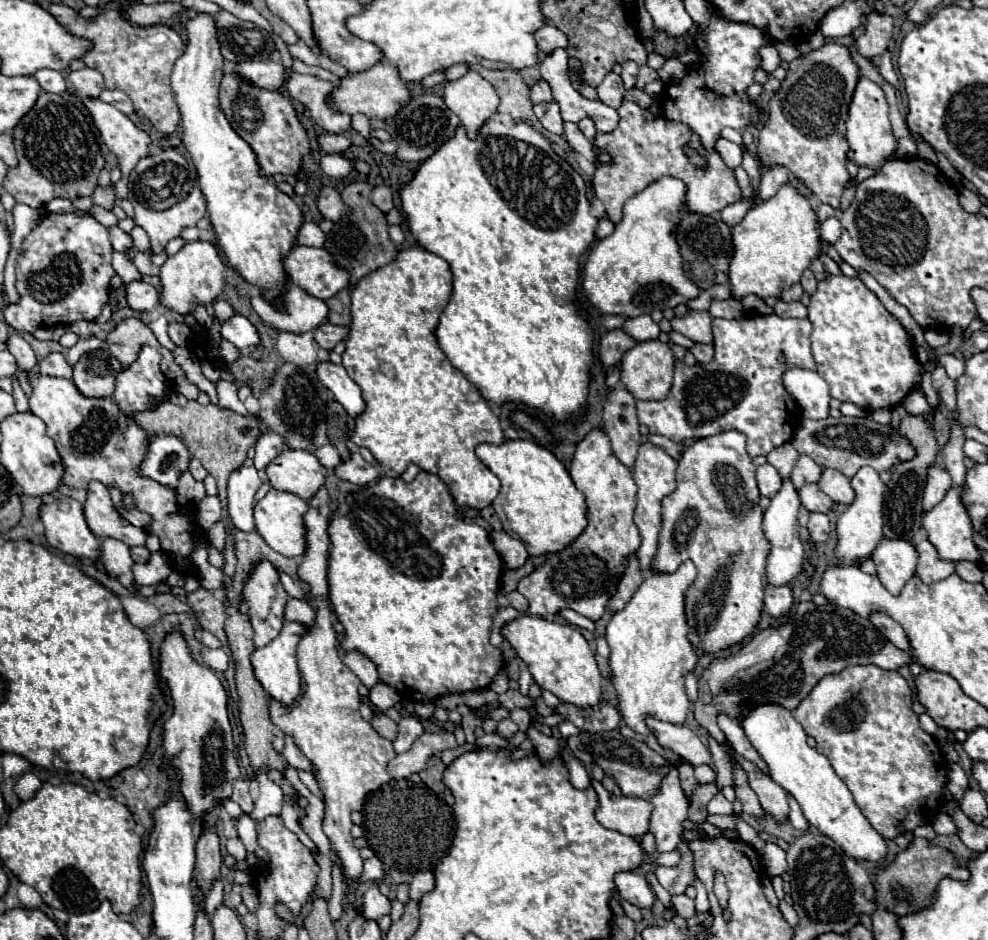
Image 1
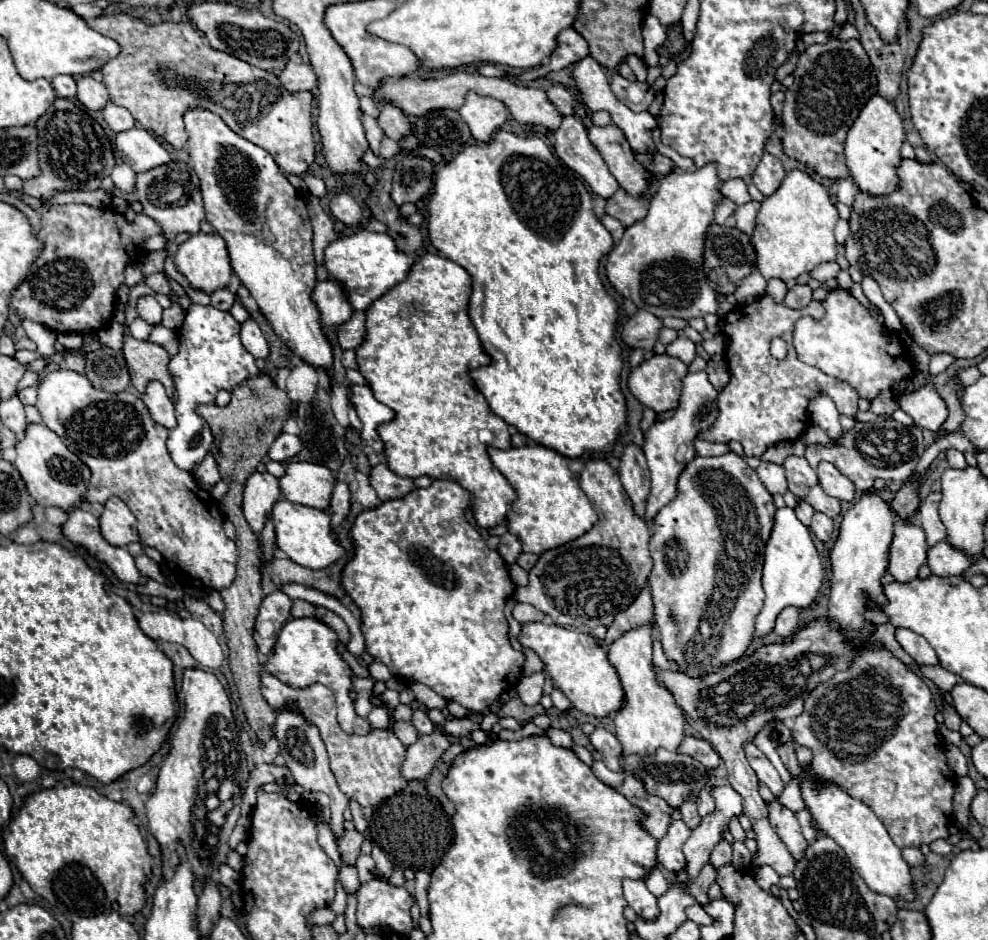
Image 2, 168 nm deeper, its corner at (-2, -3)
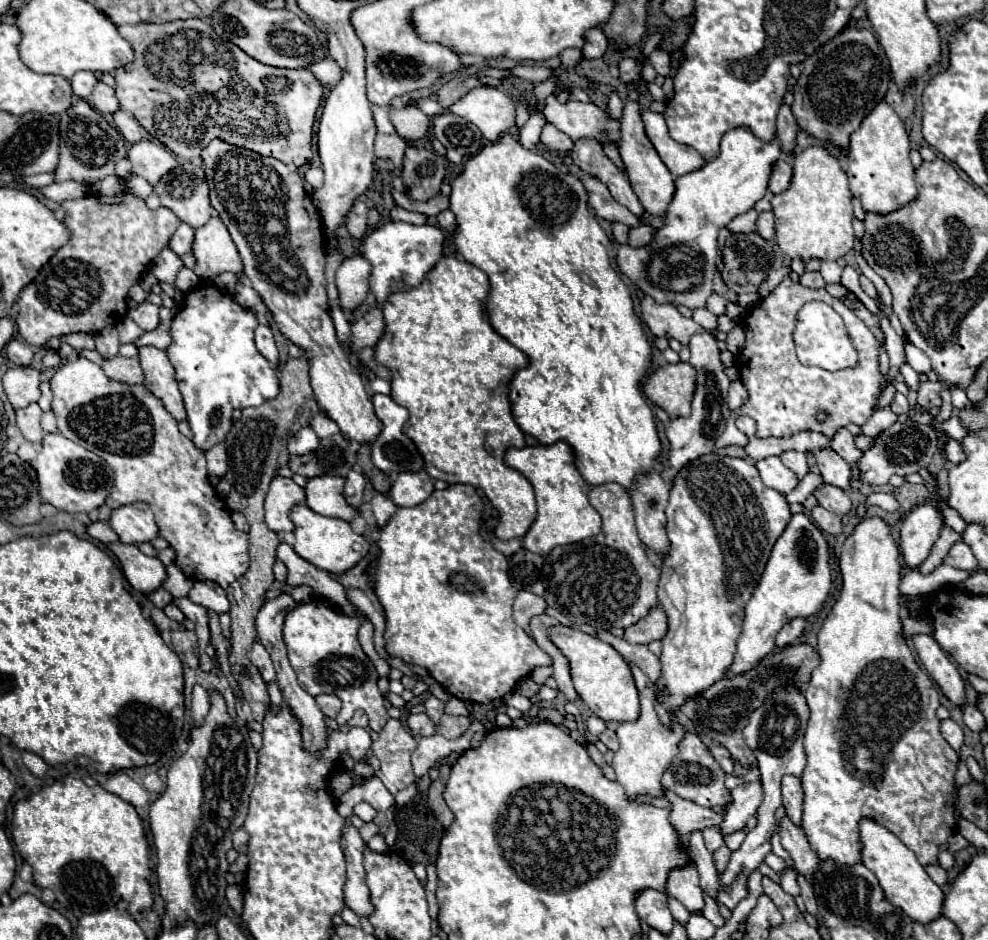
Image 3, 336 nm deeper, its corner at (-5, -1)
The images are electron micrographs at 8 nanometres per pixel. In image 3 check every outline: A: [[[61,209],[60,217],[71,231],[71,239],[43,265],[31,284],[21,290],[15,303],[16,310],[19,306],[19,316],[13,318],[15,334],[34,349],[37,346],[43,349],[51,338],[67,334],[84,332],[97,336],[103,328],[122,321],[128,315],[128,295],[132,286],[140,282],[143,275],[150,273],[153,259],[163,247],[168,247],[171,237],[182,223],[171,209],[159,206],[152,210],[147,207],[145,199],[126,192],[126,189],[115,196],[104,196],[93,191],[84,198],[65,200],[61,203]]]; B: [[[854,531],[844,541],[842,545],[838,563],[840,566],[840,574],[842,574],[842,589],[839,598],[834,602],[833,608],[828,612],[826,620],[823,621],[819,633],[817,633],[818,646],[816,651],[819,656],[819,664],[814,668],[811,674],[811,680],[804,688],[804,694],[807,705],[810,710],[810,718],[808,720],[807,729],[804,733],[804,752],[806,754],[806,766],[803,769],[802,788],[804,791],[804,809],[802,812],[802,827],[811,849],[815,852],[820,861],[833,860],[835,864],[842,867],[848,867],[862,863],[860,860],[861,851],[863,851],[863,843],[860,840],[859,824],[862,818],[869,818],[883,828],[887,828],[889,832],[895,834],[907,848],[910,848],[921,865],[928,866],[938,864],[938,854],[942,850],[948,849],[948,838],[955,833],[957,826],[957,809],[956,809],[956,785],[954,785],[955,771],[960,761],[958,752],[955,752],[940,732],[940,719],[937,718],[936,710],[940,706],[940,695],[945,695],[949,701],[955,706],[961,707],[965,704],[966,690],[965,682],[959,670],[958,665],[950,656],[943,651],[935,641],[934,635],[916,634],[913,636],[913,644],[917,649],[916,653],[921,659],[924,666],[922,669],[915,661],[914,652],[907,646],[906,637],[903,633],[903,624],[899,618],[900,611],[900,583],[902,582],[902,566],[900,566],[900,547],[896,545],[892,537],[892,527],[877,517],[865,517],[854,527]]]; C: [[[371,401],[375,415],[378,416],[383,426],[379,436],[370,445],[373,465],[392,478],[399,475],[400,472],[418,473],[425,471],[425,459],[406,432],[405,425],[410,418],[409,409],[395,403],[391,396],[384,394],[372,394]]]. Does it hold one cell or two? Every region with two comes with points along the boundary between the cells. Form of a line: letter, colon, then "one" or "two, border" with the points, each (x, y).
A: one
B: two, border (923, 668), (932, 681), (941, 693)
C: one

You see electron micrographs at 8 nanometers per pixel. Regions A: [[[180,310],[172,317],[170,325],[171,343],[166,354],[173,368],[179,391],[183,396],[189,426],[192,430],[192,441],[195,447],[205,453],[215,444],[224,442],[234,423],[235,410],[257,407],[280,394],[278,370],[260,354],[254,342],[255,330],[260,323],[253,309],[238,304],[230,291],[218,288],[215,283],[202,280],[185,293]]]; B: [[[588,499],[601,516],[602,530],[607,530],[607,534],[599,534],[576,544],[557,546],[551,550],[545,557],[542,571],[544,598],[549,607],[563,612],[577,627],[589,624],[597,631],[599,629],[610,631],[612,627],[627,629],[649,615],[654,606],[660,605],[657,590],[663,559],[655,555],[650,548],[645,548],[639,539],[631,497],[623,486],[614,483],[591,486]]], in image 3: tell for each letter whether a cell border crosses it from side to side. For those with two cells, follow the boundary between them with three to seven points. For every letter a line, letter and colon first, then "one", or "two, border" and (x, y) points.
A: one
B: one

